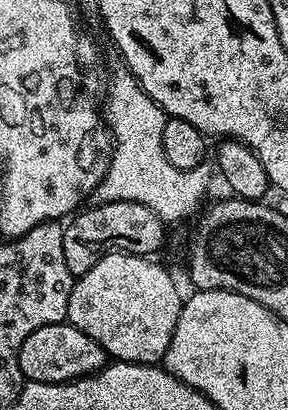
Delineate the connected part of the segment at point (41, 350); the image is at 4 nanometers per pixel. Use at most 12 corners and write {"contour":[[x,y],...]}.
{"contour":[[68,322],[19,346],[26,381],[67,384],[101,371],[103,346]]}

